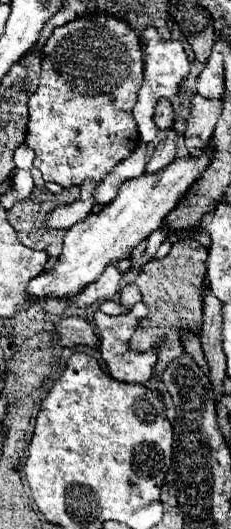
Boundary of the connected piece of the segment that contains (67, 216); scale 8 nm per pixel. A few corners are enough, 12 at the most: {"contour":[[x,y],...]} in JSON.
{"contour":[[87,180],[73,204],[45,216],[47,228],[67,230],[93,208],[97,182]]}

